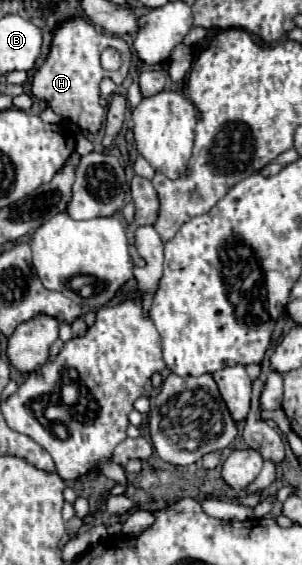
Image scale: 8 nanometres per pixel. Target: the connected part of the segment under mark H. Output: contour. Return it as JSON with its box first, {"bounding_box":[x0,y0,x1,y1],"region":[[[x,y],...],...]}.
{"bounding_box":[33,19,131,133],"region":[[[73,19],[63,23],[53,35],[49,57],[33,77],[33,97],[47,101],[49,107],[59,117],[69,119],[71,123],[79,125],[83,131],[97,133],[105,119],[105,109],[99,105],[99,81],[105,77],[105,69],[101,67],[99,57],[101,57],[101,51],[107,47],[115,47],[121,53],[121,59],[123,59],[121,67],[117,71],[107,73],[113,79],[113,83],[121,85],[131,65],[129,45],[115,35],[105,35],[97,31],[91,23],[83,19]]]}

